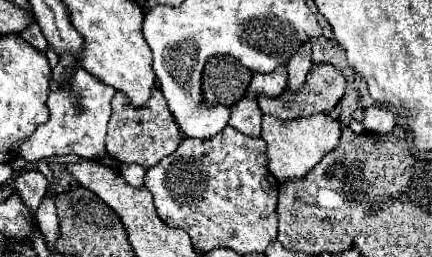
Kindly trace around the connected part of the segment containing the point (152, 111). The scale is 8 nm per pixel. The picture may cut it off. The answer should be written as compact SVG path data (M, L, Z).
M154 89L154 97L150 105L140 109L132 107L124 93L116 93L112 99L112 115L108 121L108 137L106 137L106 151L120 163L138 163L144 169L154 167L162 157L172 155L180 145L180 129L170 115L170 109L164 101L160 89Z

